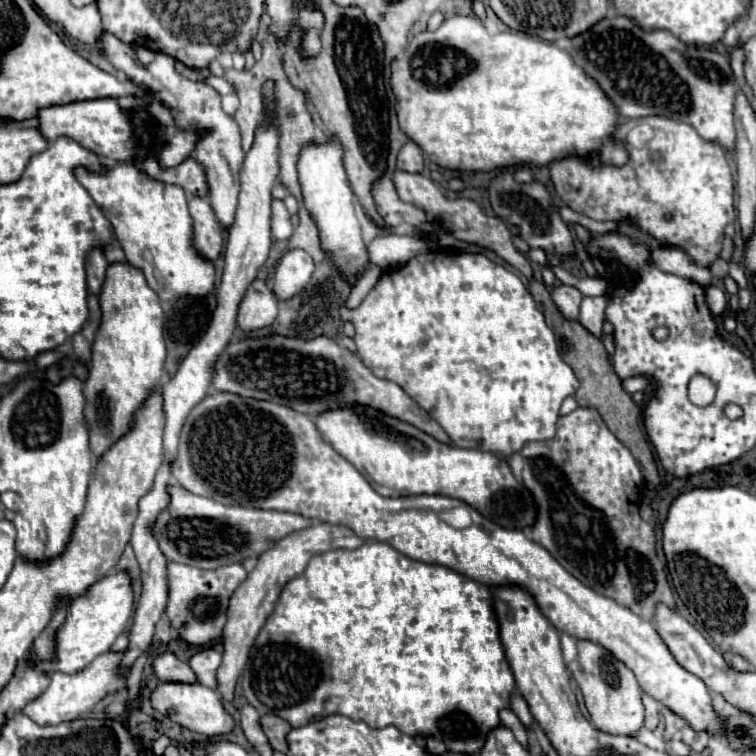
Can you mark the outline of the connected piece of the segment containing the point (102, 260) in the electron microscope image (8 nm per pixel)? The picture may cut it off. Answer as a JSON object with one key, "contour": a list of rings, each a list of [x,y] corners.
{"contour":[[[94,248],[88,256],[88,262],[86,262],[86,274],[88,274],[88,290],[98,296],[100,294],[100,288],[104,284],[104,278],[106,278],[106,268],[110,266],[110,262],[106,260],[104,252],[100,248]]]}

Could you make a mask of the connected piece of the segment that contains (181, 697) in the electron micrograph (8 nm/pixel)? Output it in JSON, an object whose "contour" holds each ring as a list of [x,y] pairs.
{"contour":[[[160,682],[158,688],[152,692],[152,706],[162,712],[164,716],[168,716],[170,720],[178,722],[180,726],[204,734],[204,736],[222,736],[234,730],[234,718],[228,714],[228,710],[224,708],[220,696],[210,690],[208,686],[202,684],[194,684],[194,686],[186,686],[186,684],[172,684],[172,682]]]}

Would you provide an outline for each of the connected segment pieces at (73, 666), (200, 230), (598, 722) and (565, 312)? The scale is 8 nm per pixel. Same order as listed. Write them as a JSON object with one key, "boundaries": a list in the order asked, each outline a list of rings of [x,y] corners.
{"boundaries":[[[[126,570],[114,572],[112,576],[100,578],[96,584],[88,588],[84,596],[74,598],[70,604],[68,620],[56,634],[56,652],[58,652],[58,662],[42,662],[38,664],[40,670],[52,674],[56,670],[76,674],[84,670],[96,656],[104,654],[110,650],[110,646],[116,642],[116,638],[124,632],[130,616],[134,612],[134,590],[132,590],[132,580]]],[[[192,196],[188,208],[194,218],[194,244],[198,252],[208,260],[216,260],[224,248],[224,236],[210,206],[210,200],[206,196]]],[[[578,640],[578,652],[580,652],[578,660],[568,664],[568,668],[582,690],[584,704],[590,712],[590,722],[598,730],[608,734],[636,736],[638,730],[644,726],[644,704],[642,690],[634,674],[622,662],[618,662],[608,650],[604,650],[594,642]]],[[[558,286],[552,290],[552,300],[556,304],[556,308],[560,310],[560,314],[568,320],[576,320],[578,312],[580,312],[580,302],[582,302],[582,294],[574,288],[574,286]]]]}

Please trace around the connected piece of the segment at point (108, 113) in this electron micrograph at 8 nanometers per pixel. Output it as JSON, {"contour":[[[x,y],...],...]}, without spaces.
{"contour":[[[112,98],[84,100],[84,102],[70,102],[64,106],[40,108],[38,122],[40,122],[38,130],[48,142],[54,142],[60,136],[68,136],[76,140],[78,144],[86,146],[88,150],[94,150],[94,154],[98,154],[104,160],[128,162],[134,156],[144,156],[144,150],[136,146],[134,142],[134,132],[124,108]]]}

